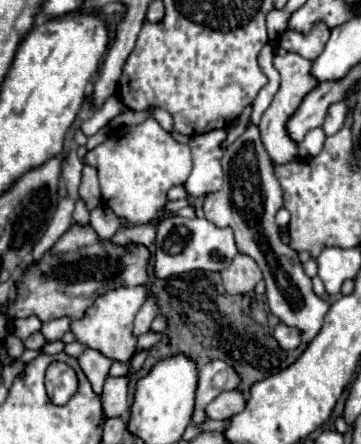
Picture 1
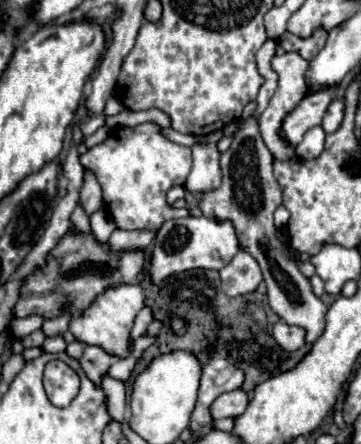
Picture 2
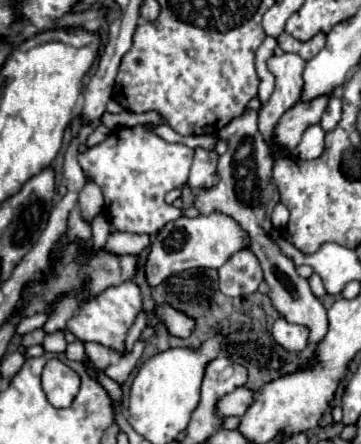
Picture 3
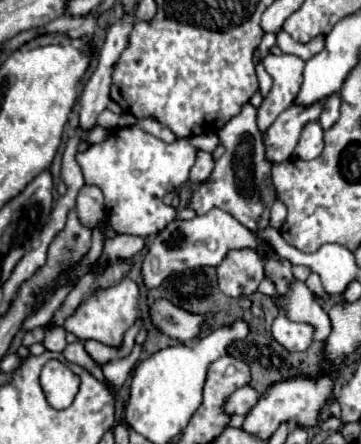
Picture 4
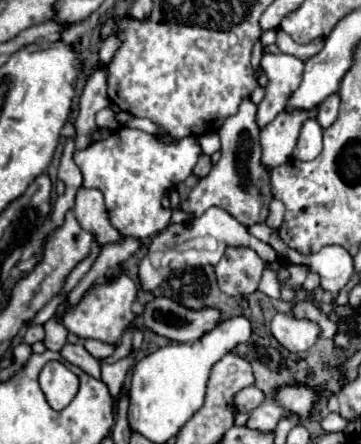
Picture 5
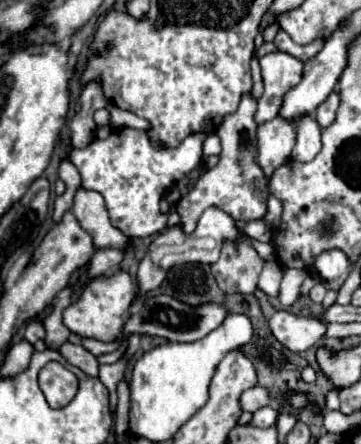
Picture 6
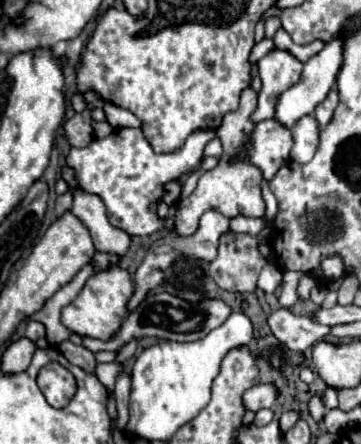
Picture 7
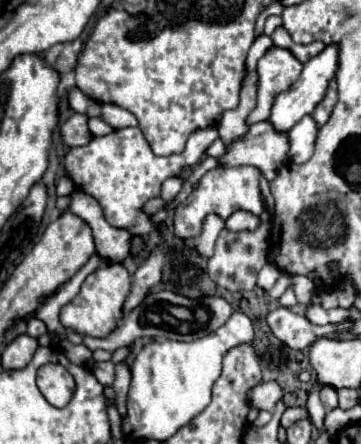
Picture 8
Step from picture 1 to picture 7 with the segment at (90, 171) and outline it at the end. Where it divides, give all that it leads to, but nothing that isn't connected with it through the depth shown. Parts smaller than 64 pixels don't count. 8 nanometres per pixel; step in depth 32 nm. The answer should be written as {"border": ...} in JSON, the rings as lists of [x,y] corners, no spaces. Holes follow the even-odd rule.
{"border":[[[78,188],[74,192],[74,204],[70,212],[90,230],[96,250],[114,252],[120,256],[126,254],[130,246],[130,236],[126,232],[120,232],[120,228],[114,228],[108,222],[106,206],[100,196],[88,194],[82,188]]]}

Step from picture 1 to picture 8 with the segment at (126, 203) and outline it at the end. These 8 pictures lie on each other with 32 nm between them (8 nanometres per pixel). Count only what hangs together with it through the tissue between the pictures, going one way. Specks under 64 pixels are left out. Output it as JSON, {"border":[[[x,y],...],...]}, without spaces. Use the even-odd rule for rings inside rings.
{"border":[[[120,128],[110,132],[108,136],[94,136],[86,146],[70,148],[66,154],[66,172],[74,180],[76,188],[96,196],[104,206],[106,220],[116,226],[128,230],[132,236],[148,236],[150,232],[158,230],[160,226],[154,224],[152,216],[144,212],[144,204],[152,198],[160,196],[162,182],[180,176],[190,166],[198,164],[204,156],[204,150],[218,138],[216,128],[196,130],[190,138],[186,148],[180,154],[170,156],[156,156],[146,142],[140,128]]]}

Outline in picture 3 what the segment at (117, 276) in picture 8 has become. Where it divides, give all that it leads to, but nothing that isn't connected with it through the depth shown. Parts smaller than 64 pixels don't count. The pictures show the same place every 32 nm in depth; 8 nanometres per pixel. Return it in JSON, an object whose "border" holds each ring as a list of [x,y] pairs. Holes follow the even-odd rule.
{"border":[[[124,282],[120,286],[108,288],[102,294],[94,296],[84,304],[78,314],[68,322],[68,330],[82,342],[96,342],[102,344],[118,354],[126,354],[126,334],[134,324],[134,318],[142,310],[142,292],[134,282]]]}

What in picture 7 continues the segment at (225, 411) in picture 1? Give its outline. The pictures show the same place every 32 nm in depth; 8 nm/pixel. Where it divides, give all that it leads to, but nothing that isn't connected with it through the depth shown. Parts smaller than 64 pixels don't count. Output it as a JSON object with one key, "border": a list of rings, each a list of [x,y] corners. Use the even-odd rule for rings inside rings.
{"border":[[[256,384],[242,396],[244,408],[252,412],[258,412],[260,408],[272,408],[274,400],[276,400],[276,388],[272,388],[272,384]]]}

